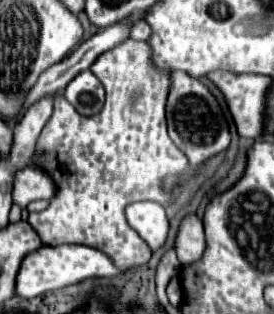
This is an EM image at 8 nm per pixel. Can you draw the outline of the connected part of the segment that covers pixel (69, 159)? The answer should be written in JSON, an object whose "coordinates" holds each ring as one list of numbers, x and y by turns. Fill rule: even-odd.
{"coordinates":[[129,39,129,43,103,53,91,65,91,71,103,83,107,91,107,101,101,113,93,117,83,117,73,109,73,105,63,101,63,97,57,97,53,115,37,139,31,161,31,165,41,167,53,179,55,195,49,199,47,209,43,209,41,213,29,213,29,223,41,235,43,245,89,245,109,255,119,269,127,271,145,265,151,259,152,251,137,235,137,231,129,227,125,219,125,207,135,201,157,201,167,209,175,201,175,189,193,181,203,171,203,165,191,167,187,155,179,151,179,147,173,145,167,135,165,105,171,89,171,71,159,69,153,63,153,49,147,41],[167,177,177,177,179,181,171,189,165,189]]}

